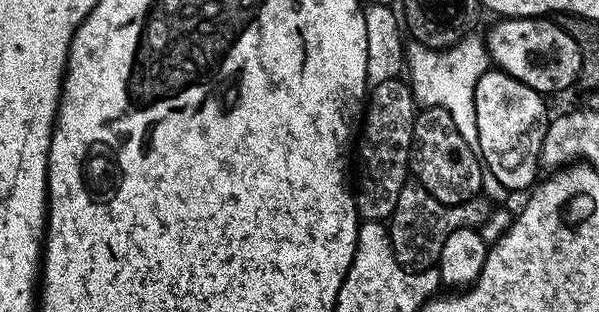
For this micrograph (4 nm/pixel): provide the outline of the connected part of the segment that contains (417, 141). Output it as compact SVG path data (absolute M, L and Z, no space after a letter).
M430 106L417 112L412 132L410 173L431 197L450 206L471 202L483 187L483 181L478 181L478 170L481 168L482 162L478 154L462 139L462 134L448 111L441 106Z

